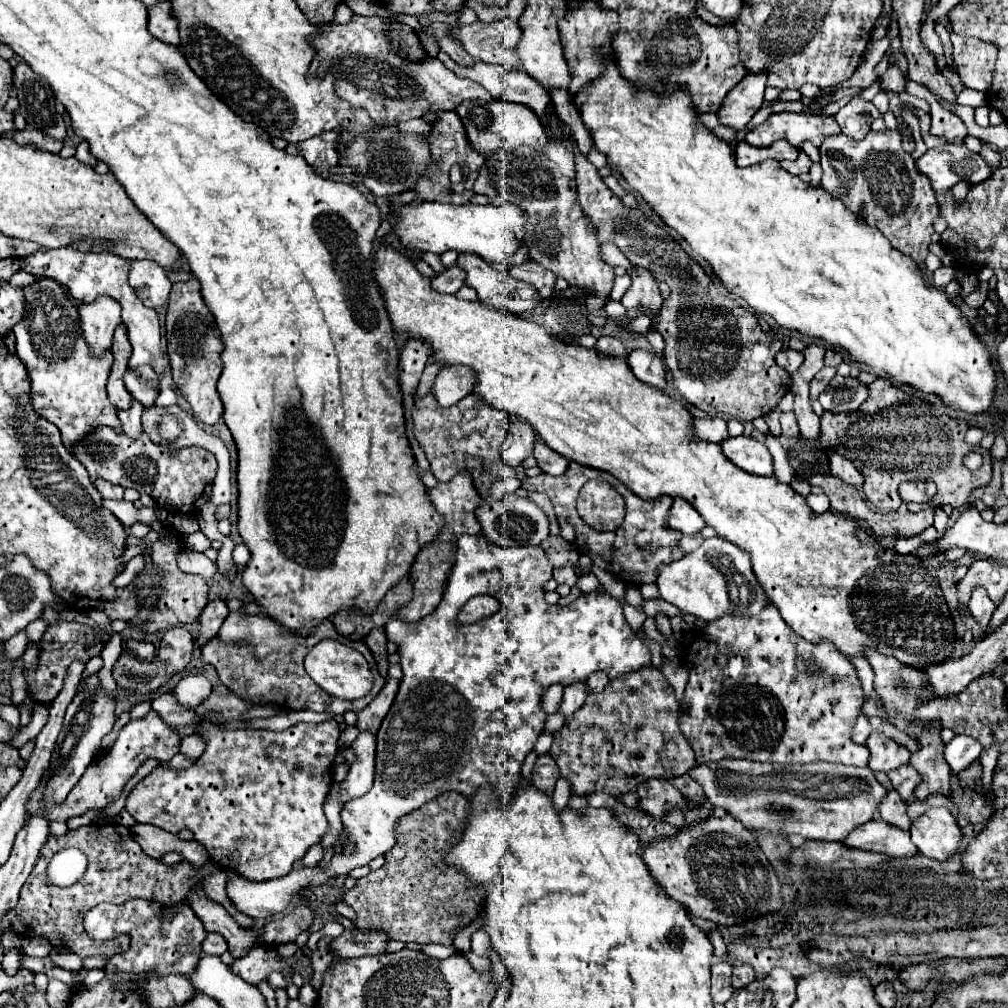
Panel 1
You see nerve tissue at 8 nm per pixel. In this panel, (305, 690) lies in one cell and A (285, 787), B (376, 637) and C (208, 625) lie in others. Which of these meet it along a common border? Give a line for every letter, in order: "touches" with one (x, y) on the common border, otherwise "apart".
A: touches (235, 694)
B: touches (375, 663)
C: touches (217, 632)

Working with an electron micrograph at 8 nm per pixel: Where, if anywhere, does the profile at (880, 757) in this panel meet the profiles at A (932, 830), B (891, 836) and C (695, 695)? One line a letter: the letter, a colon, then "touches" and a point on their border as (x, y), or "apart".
A: apart
B: apart
C: touches (869, 753)

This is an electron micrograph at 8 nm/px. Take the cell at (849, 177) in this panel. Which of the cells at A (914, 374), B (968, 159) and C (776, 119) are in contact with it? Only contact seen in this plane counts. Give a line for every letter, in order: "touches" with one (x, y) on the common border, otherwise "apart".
A: touches (871, 225)
B: touches (924, 176)
C: touches (829, 137)

